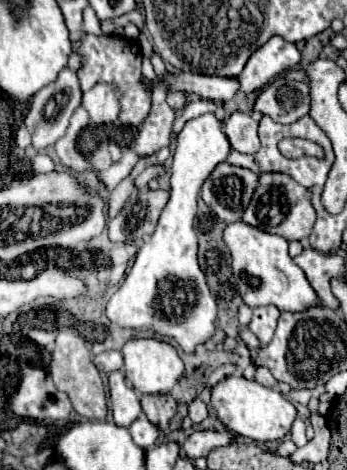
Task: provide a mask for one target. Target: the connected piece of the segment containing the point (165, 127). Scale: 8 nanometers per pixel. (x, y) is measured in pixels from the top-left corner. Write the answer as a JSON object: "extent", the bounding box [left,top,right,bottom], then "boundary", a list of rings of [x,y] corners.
{"extent":[133,54,175,158],"boundary":[[[153,54],[151,62],[155,66],[155,72],[161,78],[159,78],[159,84],[153,88],[151,114],[143,122],[143,126],[137,132],[135,142],[133,142],[133,150],[135,150],[135,154],[139,158],[151,156],[151,154],[159,152],[161,148],[169,146],[169,142],[171,142],[171,126],[173,126],[173,120],[175,120],[175,112],[165,102],[165,96],[167,96],[167,70],[165,70],[165,64],[157,54]]]}

